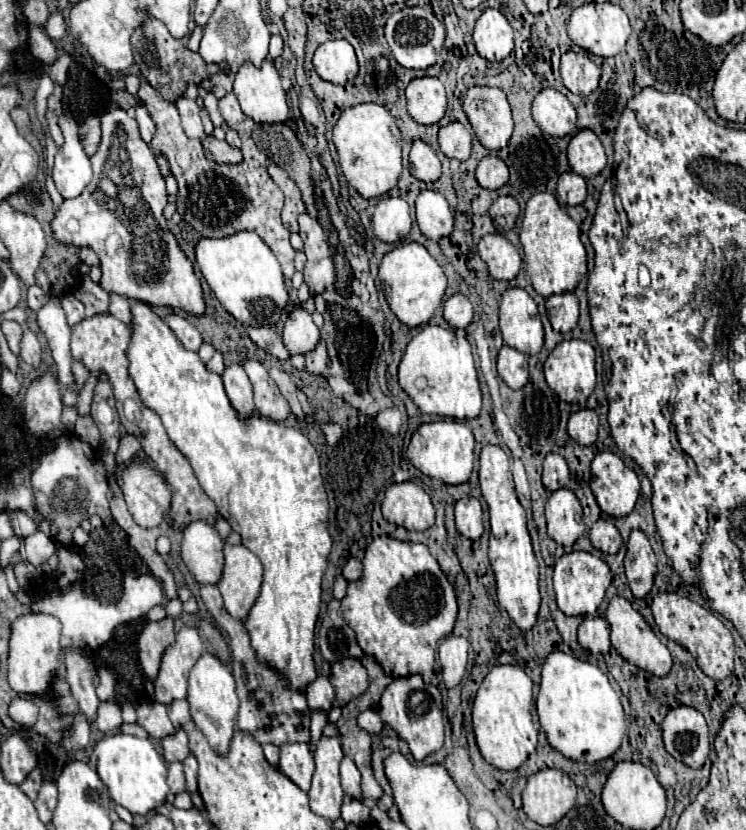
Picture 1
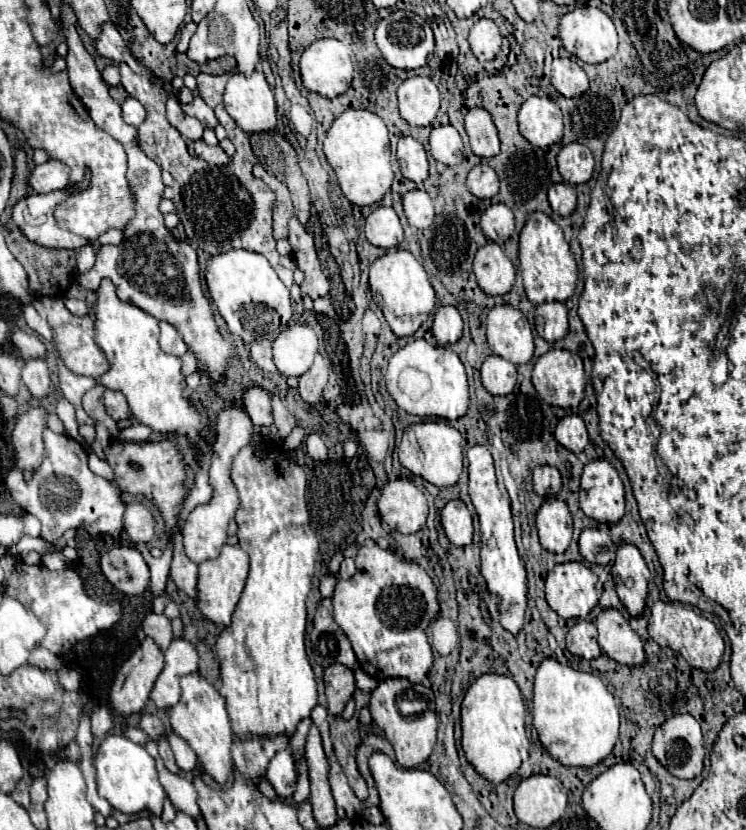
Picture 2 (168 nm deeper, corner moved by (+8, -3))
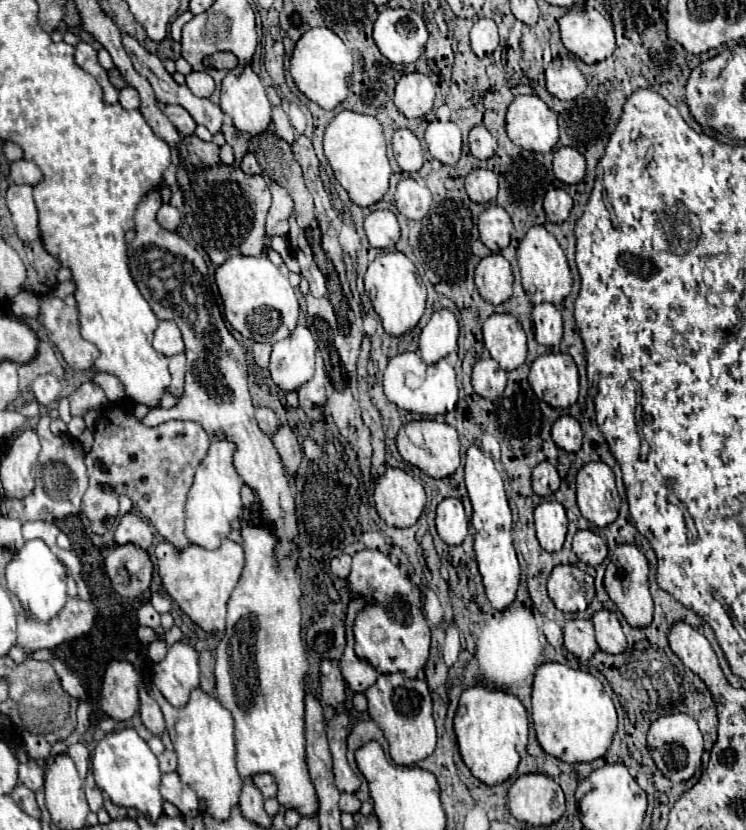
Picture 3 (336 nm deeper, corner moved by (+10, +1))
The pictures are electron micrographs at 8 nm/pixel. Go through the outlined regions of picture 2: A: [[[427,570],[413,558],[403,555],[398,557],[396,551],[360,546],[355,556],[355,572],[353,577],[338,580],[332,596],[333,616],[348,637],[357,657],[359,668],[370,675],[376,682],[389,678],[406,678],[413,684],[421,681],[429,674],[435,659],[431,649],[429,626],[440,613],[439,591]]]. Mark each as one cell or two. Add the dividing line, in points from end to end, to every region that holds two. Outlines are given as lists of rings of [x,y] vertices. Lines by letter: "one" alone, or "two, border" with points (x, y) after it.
A: one

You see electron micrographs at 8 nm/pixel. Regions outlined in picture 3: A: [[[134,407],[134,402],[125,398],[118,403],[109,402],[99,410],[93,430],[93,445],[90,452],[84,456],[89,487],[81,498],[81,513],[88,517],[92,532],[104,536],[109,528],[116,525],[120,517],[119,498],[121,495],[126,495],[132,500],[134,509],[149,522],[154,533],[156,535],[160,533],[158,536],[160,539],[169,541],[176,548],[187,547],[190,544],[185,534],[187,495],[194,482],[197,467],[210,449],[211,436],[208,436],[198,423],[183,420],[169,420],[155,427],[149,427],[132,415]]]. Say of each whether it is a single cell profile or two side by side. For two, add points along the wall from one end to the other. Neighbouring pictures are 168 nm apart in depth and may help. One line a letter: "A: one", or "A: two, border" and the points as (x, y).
A: one

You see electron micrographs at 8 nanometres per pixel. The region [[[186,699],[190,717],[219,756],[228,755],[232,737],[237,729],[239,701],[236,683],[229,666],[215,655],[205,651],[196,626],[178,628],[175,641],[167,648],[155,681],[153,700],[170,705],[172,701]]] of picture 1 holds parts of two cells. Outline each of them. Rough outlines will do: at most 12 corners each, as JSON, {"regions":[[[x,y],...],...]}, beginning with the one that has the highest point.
{"regions":[[[196,626],[178,628],[161,658],[153,700],[186,699],[205,652]],[[205,652],[188,676],[190,717],[228,755],[239,701],[229,666]]]}

